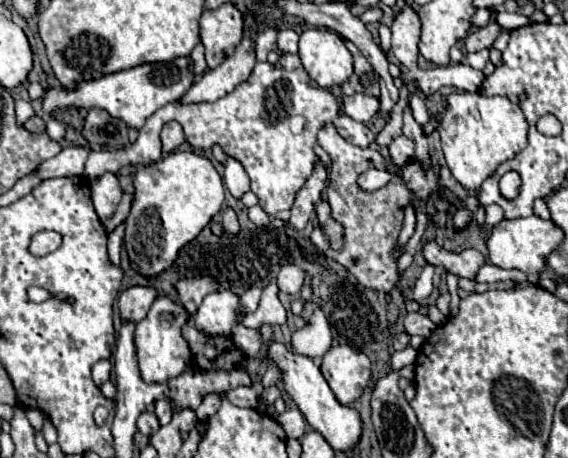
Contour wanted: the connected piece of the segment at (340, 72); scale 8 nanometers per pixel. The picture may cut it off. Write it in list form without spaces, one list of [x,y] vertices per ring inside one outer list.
[[[307,28],[299,36],[299,58],[311,80],[315,80],[321,88],[341,86],[353,74],[353,56],[345,48],[343,38],[337,32],[327,28]]]

